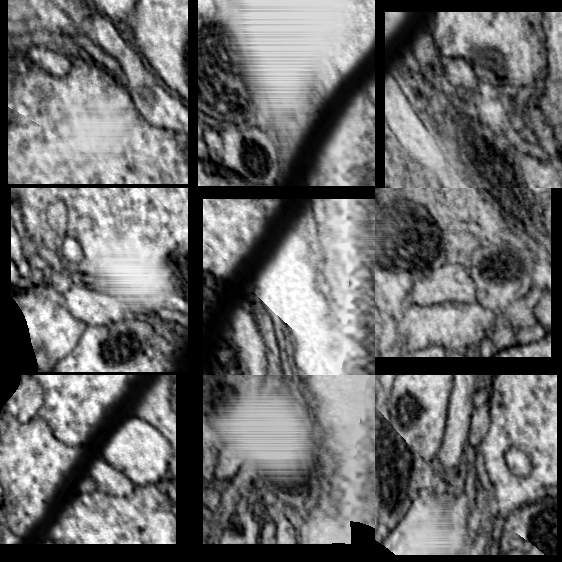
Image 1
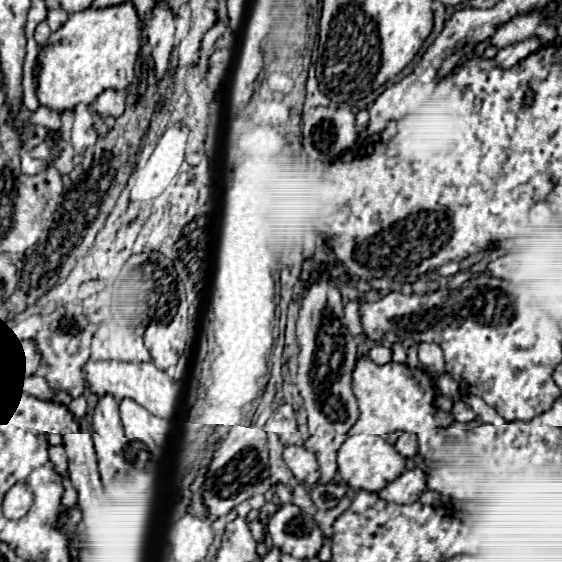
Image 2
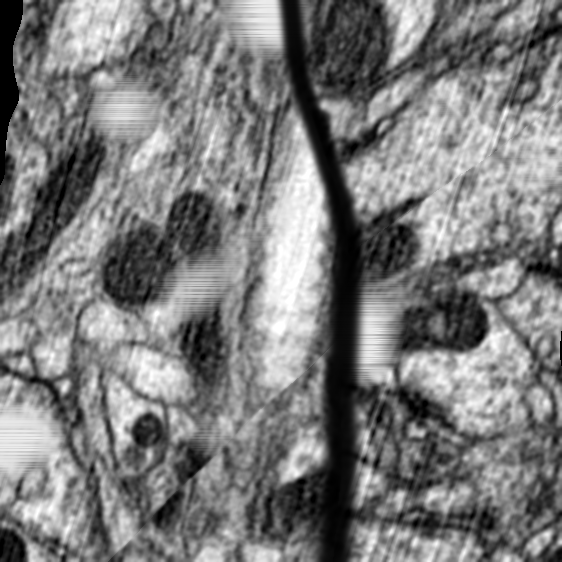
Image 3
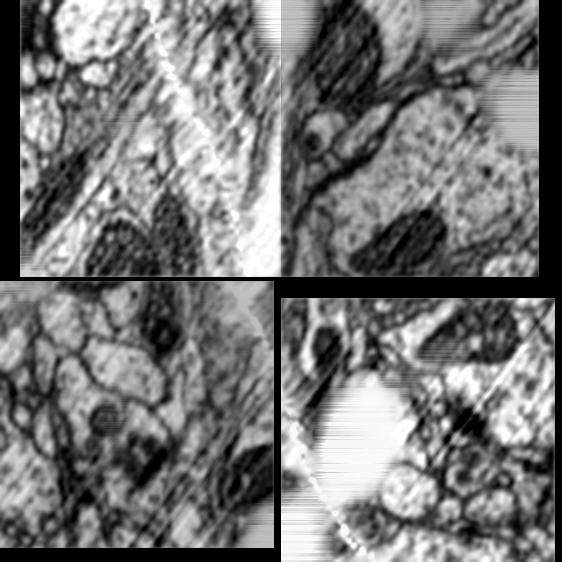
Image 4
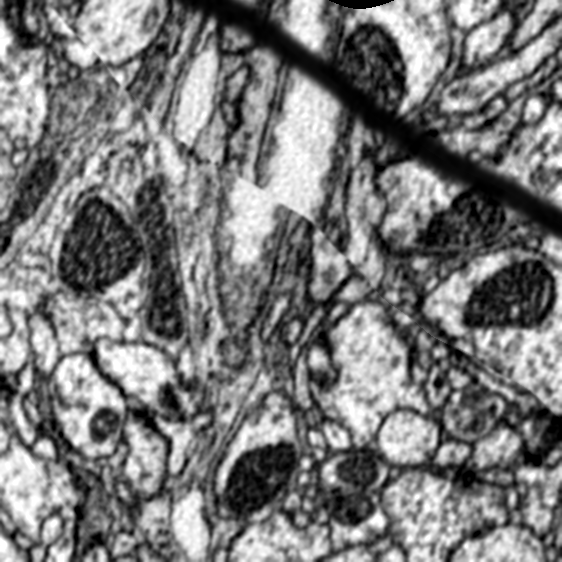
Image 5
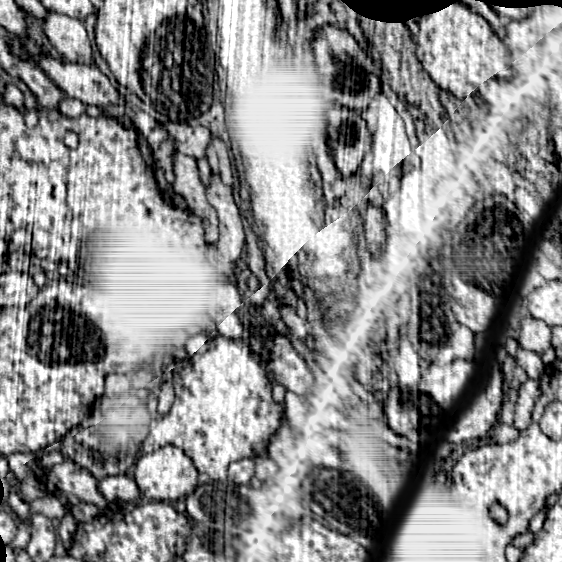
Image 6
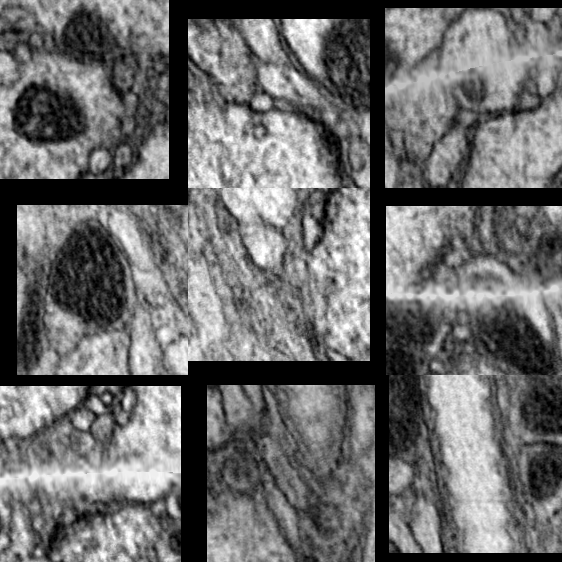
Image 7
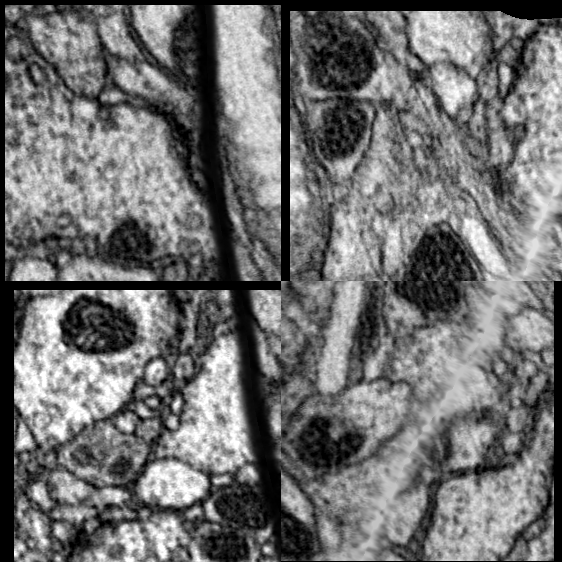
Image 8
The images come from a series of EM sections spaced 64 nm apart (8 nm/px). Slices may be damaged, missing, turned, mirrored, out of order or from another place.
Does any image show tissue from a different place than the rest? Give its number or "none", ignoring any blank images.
none

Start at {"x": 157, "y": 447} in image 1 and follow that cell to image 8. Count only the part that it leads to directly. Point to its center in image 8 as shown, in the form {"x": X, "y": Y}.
{"x": 167, "y": 483}

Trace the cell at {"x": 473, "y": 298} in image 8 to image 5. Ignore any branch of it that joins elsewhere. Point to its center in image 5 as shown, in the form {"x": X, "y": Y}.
{"x": 45, "y": 349}

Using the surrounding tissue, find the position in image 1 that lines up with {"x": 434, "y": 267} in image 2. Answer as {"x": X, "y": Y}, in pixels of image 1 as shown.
{"x": 181, "y": 311}

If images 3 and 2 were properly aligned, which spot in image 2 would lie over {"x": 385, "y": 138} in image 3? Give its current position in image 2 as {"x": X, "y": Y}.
{"x": 391, "y": 145}

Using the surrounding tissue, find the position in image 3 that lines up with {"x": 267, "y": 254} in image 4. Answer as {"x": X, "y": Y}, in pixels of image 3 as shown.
{"x": 287, "y": 233}

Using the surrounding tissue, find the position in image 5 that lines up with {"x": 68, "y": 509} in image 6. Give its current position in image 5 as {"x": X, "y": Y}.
{"x": 509, "y": 472}

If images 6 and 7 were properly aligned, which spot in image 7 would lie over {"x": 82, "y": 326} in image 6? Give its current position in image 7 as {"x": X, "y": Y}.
{"x": 69, "y": 104}

